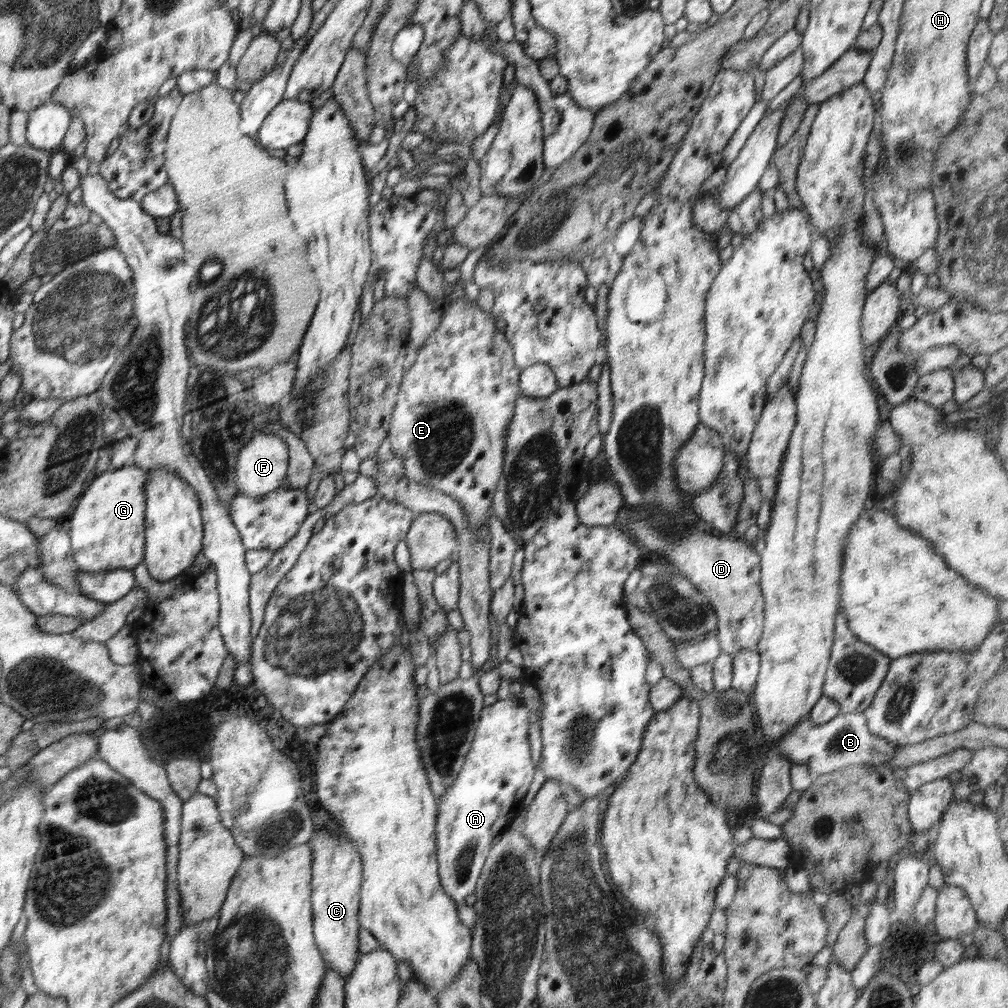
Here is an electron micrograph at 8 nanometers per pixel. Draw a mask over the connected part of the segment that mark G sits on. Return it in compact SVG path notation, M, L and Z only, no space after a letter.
M127 465L126 467L118 468L118 470L104 471L101 474L97 475L98 478L93 479L93 481L88 487L88 494L84 494L84 498L80 498L80 502L78 502L77 507L75 508L74 513L70 520L65 522L65 525L68 526L71 536L71 550L72 555L74 556L75 565L78 570L86 570L88 572L92 572L92 574L104 573L105 571L112 571L116 569L126 569L126 570L134 570L136 566L144 561L144 506L147 506L147 492L145 491L145 486L147 486L148 482L148 474L146 470L141 469L140 467Z

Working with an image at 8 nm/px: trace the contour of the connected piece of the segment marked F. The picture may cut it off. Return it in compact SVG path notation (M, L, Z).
M256 432L252 438L240 448L236 458L236 485L238 492L254 497L262 497L271 493L280 485L284 485L288 470L289 452L286 441L274 434Z

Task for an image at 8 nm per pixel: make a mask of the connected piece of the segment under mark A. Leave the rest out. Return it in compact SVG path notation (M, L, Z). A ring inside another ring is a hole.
M517 699L497 701L483 707L474 740L456 782L435 800L438 806L435 835L440 884L456 903L460 923L470 930L474 929L476 912L466 904L466 896L475 893L490 849L522 812L524 798L536 772L528 743L528 712Z

